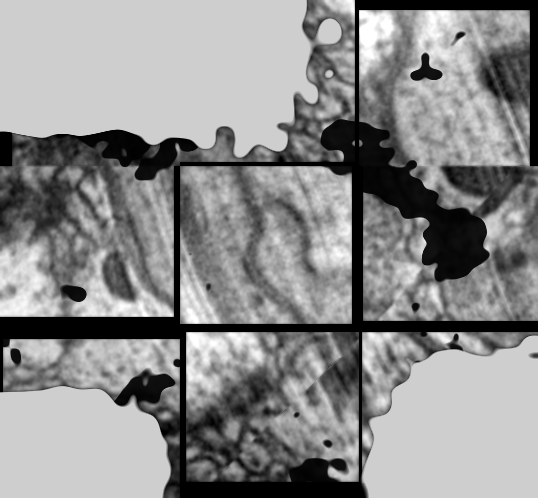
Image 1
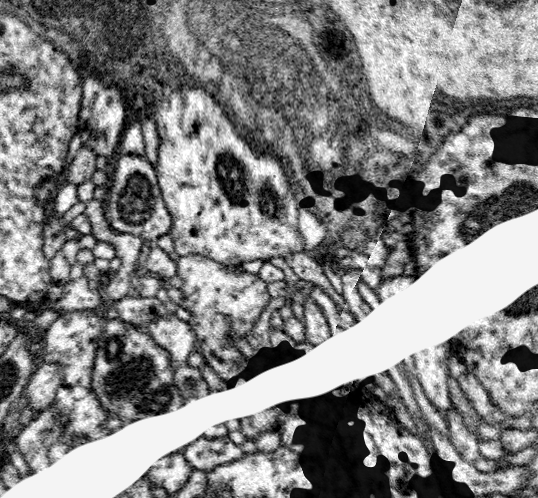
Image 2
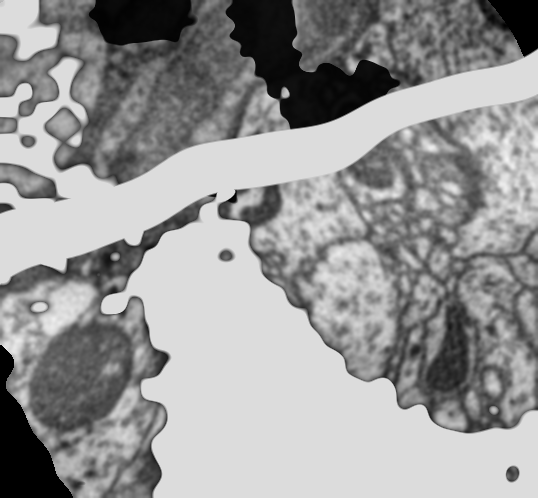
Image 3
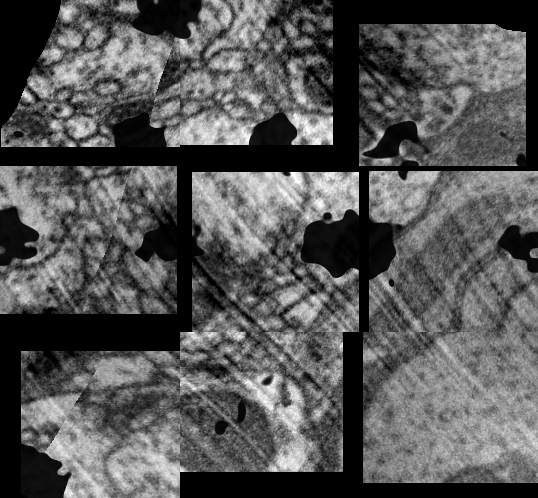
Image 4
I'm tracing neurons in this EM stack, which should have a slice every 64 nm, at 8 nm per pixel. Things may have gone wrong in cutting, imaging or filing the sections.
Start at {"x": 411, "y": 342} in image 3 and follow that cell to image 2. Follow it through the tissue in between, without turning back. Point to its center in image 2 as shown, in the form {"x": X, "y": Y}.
{"x": 193, "y": 392}

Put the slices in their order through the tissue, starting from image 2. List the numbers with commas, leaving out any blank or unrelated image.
2, 3, 4, 1

